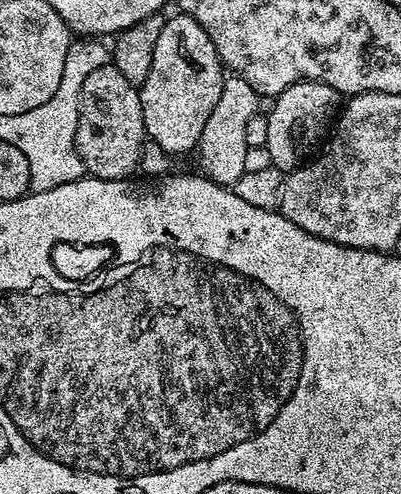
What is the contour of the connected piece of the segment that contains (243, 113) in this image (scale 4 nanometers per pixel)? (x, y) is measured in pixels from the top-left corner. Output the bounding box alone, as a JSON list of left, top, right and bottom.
[197,74,259,186]

